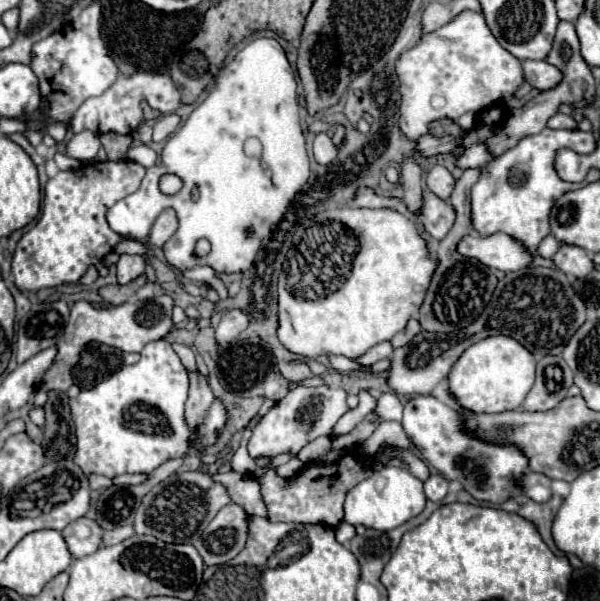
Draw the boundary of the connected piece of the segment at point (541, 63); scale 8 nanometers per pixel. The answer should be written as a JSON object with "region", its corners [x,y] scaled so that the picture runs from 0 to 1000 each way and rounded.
{"region":[[[875,100],[872,120],[875,133],[895,150],[918,150],[935,136],[935,116],[908,100]]]}

